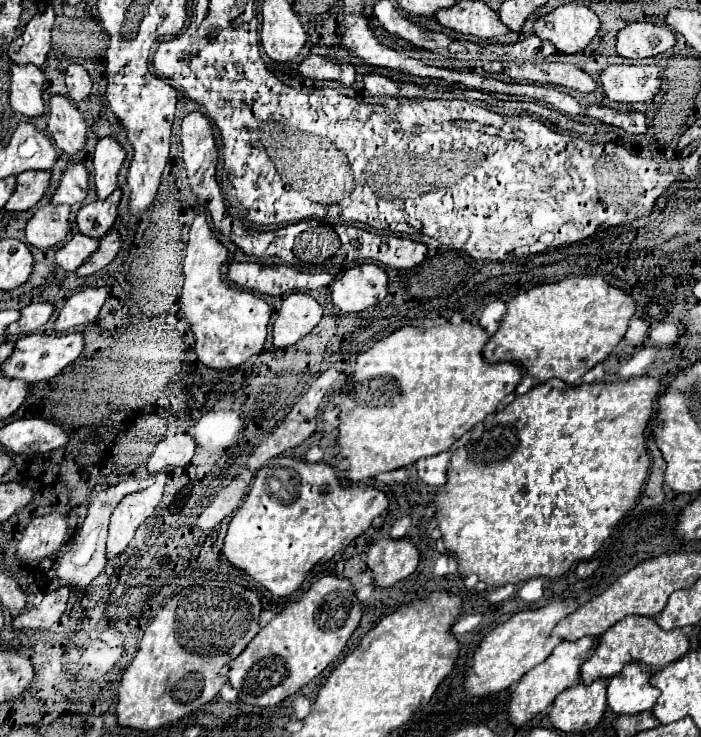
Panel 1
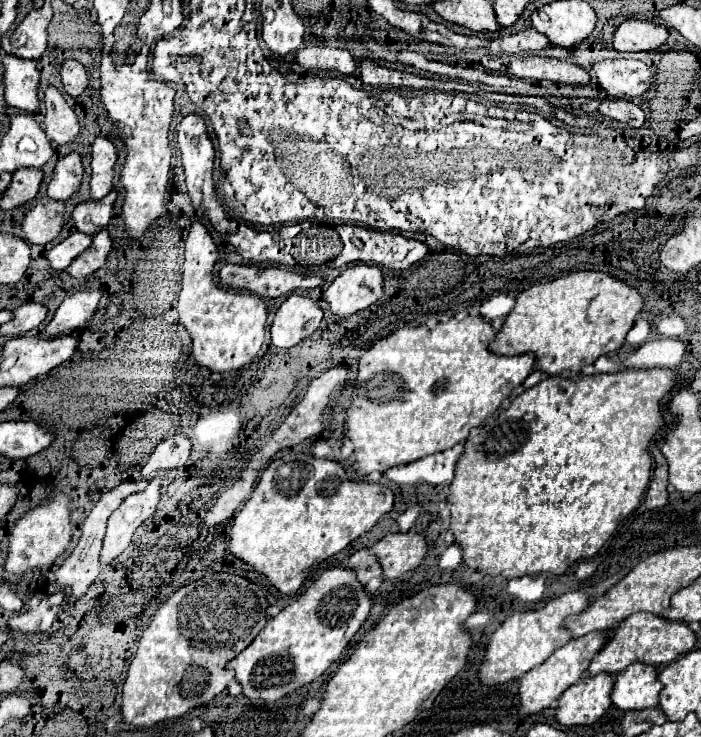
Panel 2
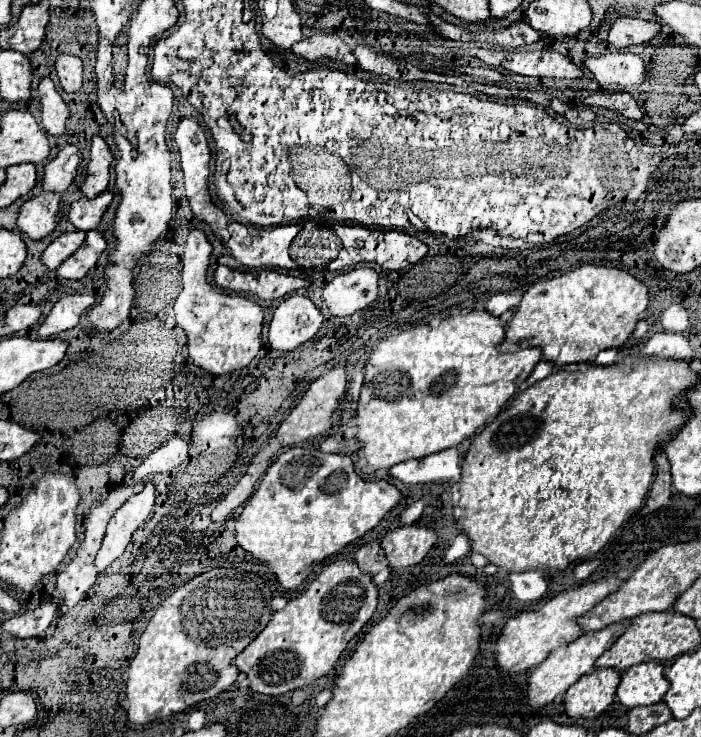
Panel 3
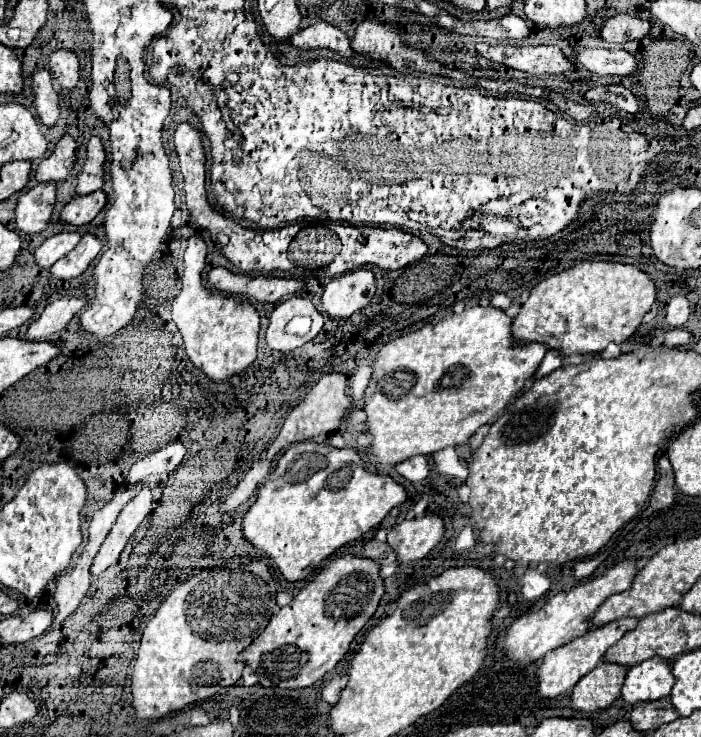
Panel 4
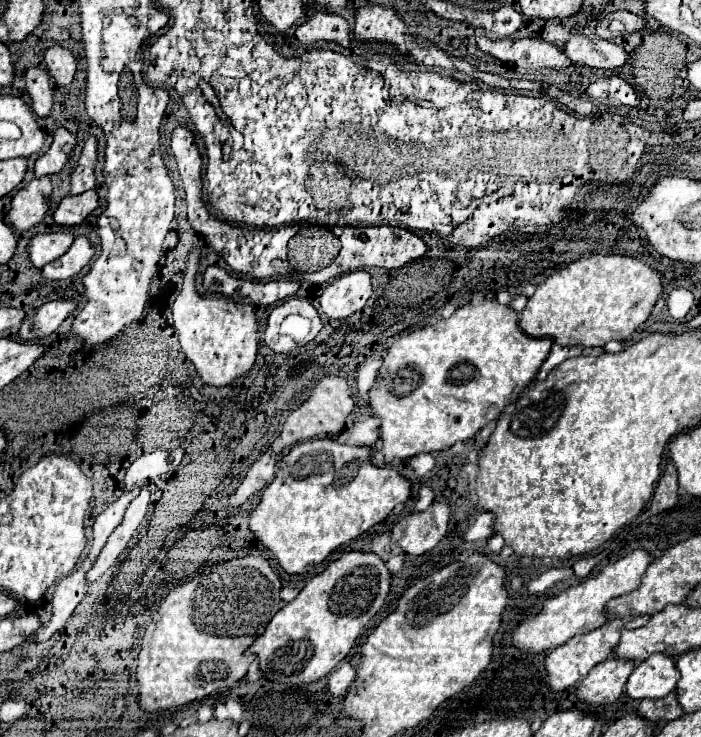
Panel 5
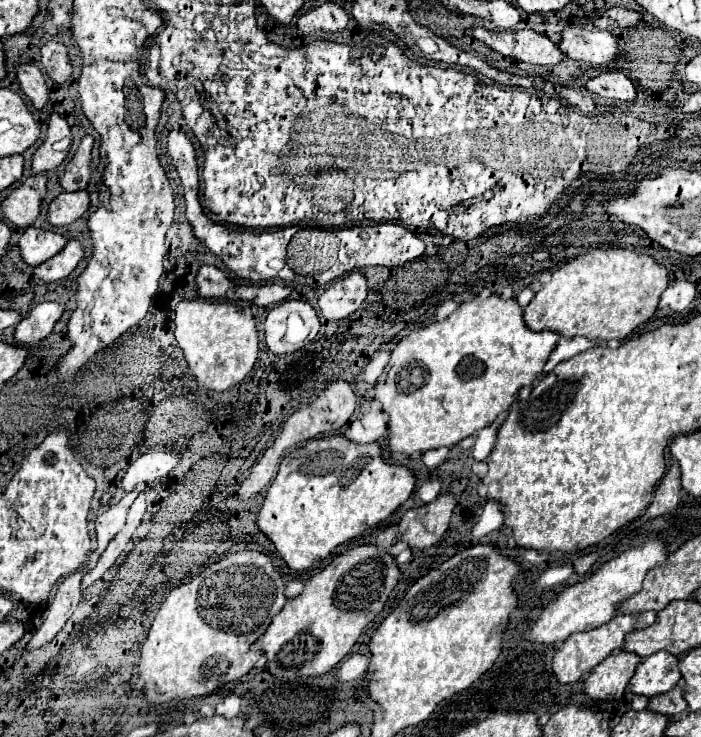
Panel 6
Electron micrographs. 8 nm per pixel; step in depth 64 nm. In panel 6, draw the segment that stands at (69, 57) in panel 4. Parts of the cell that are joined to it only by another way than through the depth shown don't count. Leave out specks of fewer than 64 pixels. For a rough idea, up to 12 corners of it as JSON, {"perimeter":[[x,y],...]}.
{"perimeter":[[42,46],[40,64],[48,76],[64,84],[72,74],[66,46]]}

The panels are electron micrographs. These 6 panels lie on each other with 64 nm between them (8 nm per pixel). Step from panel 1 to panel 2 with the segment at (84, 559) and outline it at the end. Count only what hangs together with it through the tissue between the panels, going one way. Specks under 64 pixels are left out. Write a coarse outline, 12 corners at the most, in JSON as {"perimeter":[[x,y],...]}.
{"perimeter":[[114,508],[84,520],[78,546],[56,572],[74,604],[100,574],[106,520]]}

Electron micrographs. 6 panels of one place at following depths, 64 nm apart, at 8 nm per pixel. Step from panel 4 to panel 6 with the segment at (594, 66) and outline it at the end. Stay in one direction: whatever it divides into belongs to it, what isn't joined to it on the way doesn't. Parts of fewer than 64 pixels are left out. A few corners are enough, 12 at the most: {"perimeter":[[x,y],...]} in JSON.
{"perimeter":[[570,24],[560,50],[574,60],[606,66],[618,46],[610,32]]}

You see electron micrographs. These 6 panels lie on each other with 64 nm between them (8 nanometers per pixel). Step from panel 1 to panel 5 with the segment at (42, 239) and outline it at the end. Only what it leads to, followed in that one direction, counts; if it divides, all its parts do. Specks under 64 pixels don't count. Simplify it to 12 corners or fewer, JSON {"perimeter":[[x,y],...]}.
{"perimeter":[[48,176],[12,196],[8,220],[18,230],[36,226],[52,194]]}

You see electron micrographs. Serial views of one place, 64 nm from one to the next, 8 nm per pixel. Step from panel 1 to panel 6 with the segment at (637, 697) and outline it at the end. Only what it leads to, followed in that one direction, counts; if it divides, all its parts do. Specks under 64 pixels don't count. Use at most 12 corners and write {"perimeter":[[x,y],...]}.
{"perimeter":[[656,652],[636,668],[634,694],[656,696],[680,682],[678,658]]}

